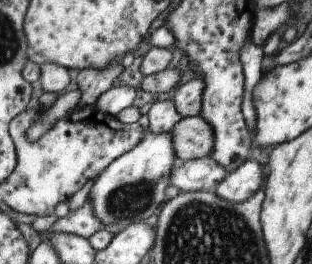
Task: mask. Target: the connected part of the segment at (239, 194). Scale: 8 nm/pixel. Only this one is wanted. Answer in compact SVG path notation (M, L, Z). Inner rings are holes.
M254 160L243 161L235 170L229 171L225 178L212 188L213 192L229 202L243 202L257 190L265 186L267 170Z

